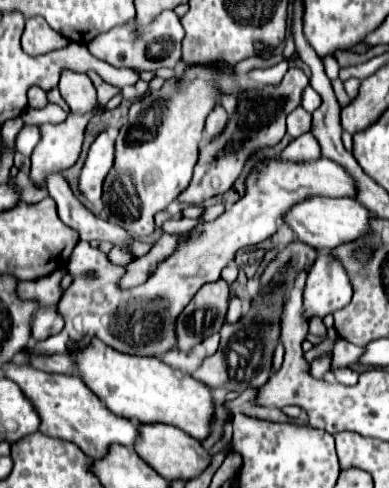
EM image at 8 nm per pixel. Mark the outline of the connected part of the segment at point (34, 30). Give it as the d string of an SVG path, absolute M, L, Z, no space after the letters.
M36 16L34 20L26 20L26 28L22 34L22 50L30 56L40 56L46 54L50 50L60 50L68 44L70 40L66 40L62 34L54 32L46 20L42 20L40 16Z

